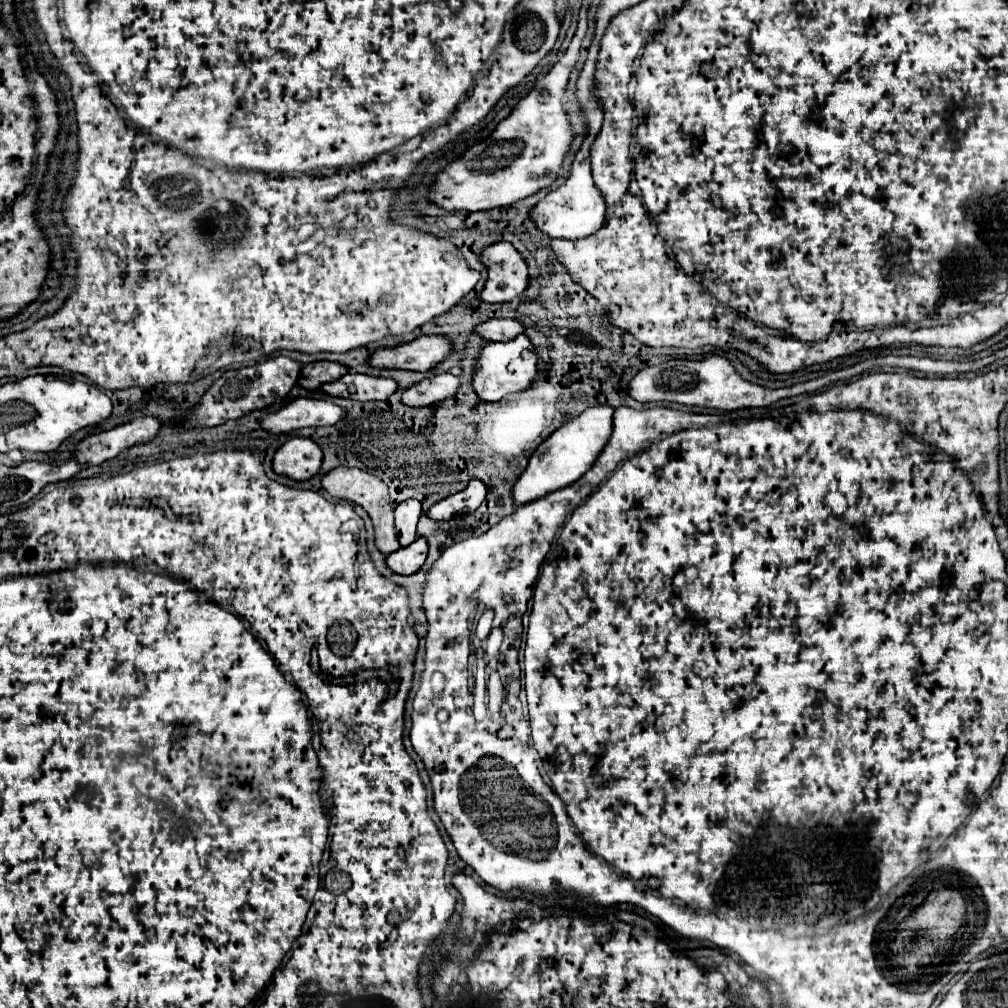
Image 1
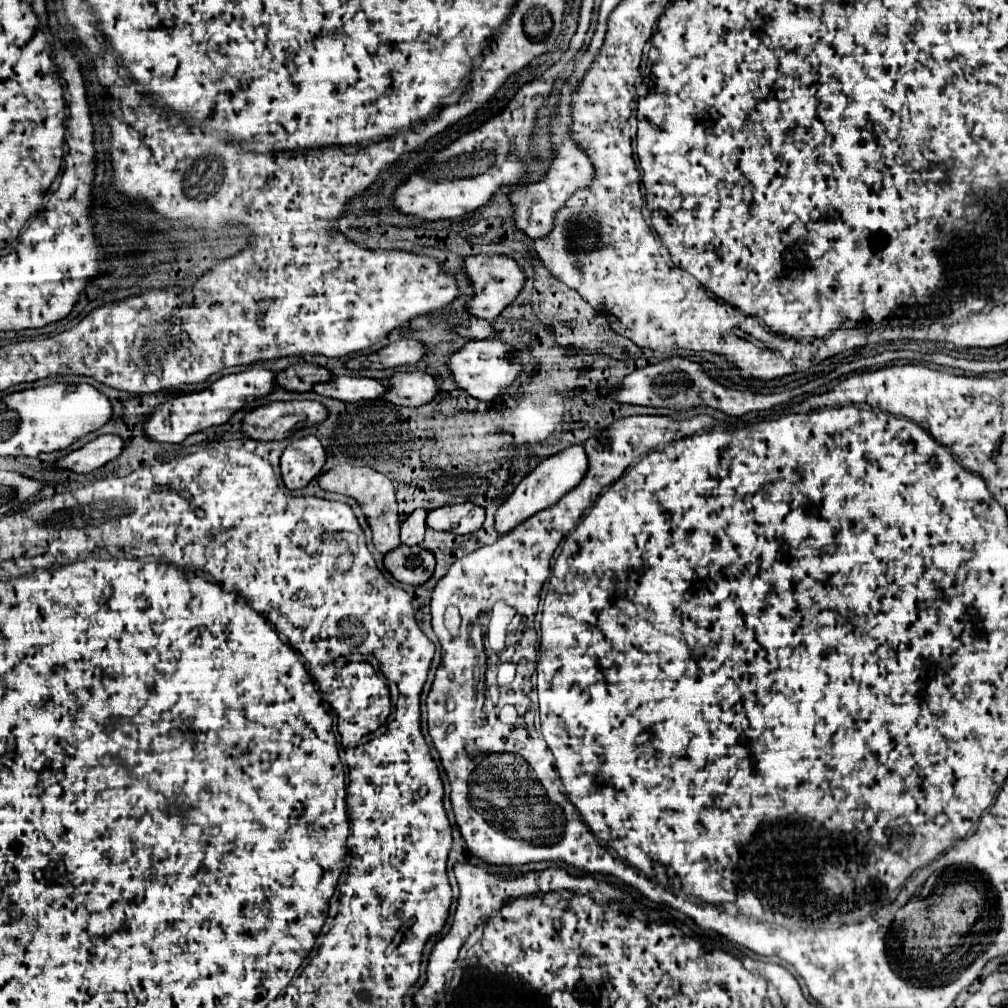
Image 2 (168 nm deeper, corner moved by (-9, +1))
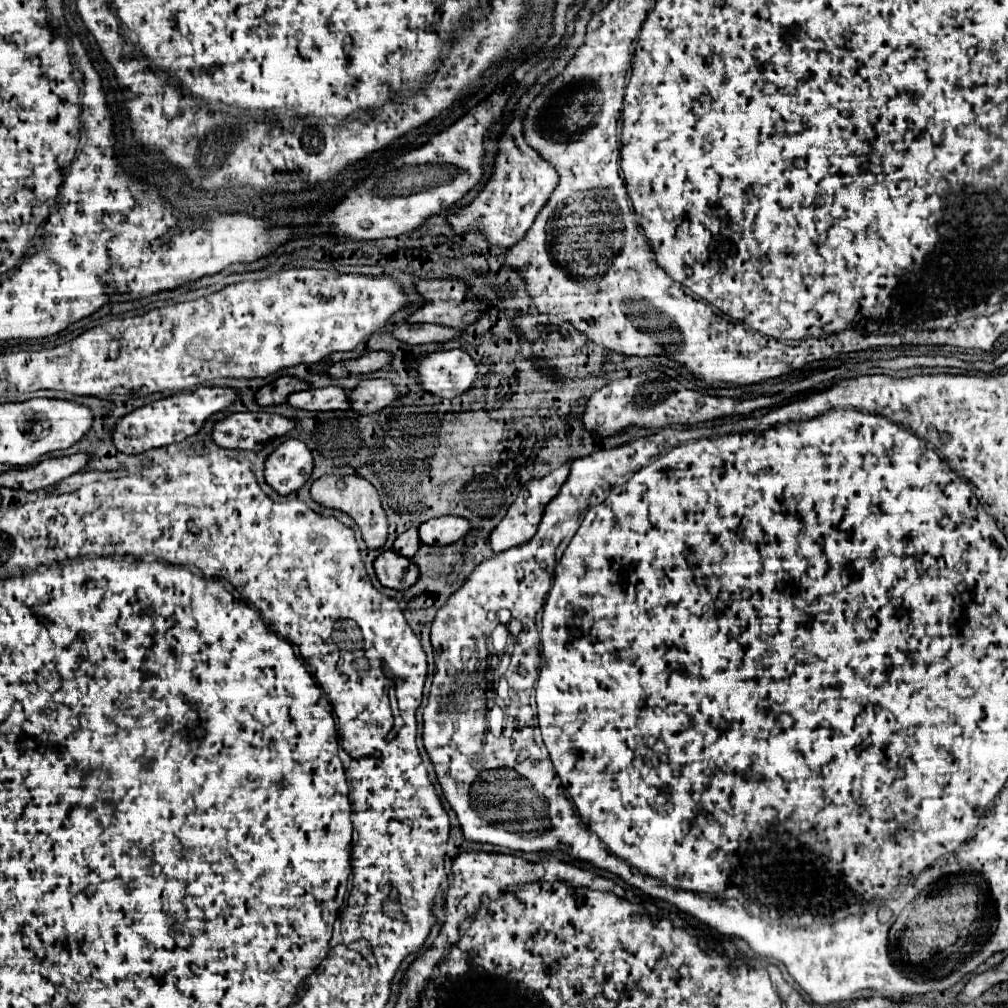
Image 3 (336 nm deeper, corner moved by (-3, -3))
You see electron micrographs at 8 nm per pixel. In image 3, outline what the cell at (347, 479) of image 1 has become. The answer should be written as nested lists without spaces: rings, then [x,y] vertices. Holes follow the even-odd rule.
[[[337,474],[321,476],[319,480],[315,480],[311,484],[311,496],[313,496],[315,502],[319,502],[323,506],[339,508],[345,514],[349,514],[355,520],[355,524],[359,526],[361,536],[363,536],[367,548],[379,550],[379,548],[385,546],[389,524],[387,524],[387,516],[385,516],[385,510],[381,506],[379,494],[377,494],[375,486],[369,480],[365,480],[361,476],[355,476],[355,474],[353,476],[337,476]]]

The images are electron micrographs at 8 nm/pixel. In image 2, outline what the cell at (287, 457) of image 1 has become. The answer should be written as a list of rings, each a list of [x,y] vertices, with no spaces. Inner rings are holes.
[[[305,436],[291,442],[281,454],[281,476],[289,490],[305,488],[319,476],[325,464],[325,450],[315,436]]]

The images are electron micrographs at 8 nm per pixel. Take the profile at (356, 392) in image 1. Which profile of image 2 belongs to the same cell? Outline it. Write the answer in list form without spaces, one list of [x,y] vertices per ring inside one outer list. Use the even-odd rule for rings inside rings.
[[[339,376],[339,378],[331,378],[329,382],[321,382],[313,386],[313,392],[335,400],[343,400],[343,402],[373,400],[373,398],[379,398],[385,390],[387,388],[383,382],[363,378],[363,376]]]

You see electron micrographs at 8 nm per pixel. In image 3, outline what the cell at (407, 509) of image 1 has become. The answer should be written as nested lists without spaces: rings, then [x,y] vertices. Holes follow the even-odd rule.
[[[409,528],[407,532],[399,534],[393,548],[395,548],[397,554],[407,556],[407,558],[413,558],[415,552],[417,552],[417,548],[419,548],[419,534],[417,534],[417,528]]]

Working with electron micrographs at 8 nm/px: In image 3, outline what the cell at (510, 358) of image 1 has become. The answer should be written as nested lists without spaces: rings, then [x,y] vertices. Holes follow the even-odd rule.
[[[445,350],[425,356],[417,364],[423,388],[441,398],[465,394],[477,378],[477,364],[465,350]]]

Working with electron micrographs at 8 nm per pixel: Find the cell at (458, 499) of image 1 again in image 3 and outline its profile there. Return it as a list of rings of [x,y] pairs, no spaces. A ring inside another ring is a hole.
[[[459,516],[431,518],[419,526],[419,538],[423,544],[453,544],[461,540],[471,530],[471,522]]]

